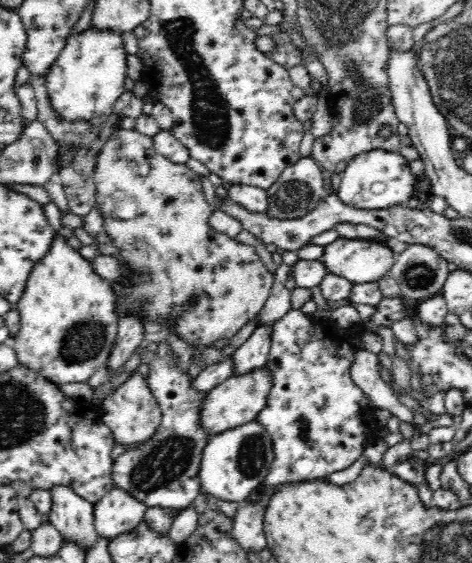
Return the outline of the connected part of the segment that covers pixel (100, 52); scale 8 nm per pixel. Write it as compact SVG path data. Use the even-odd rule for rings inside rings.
M92 25L74 33L46 76L46 89L55 113L72 124L100 118L111 112L125 92L128 55L118 31Z

